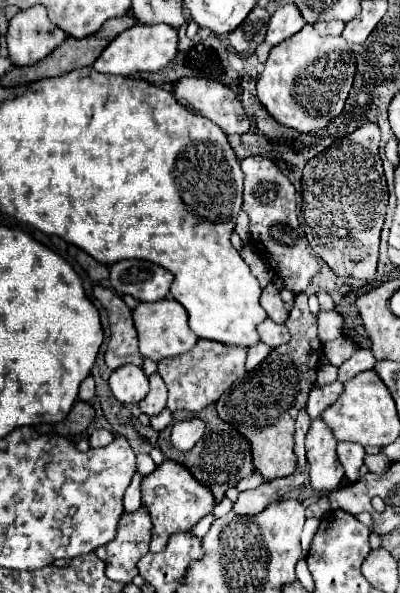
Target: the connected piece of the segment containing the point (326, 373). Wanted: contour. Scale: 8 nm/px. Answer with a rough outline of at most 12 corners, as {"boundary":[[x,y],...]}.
{"boundary":[[322,364],[316,384],[324,386],[336,381],[338,368]]}

